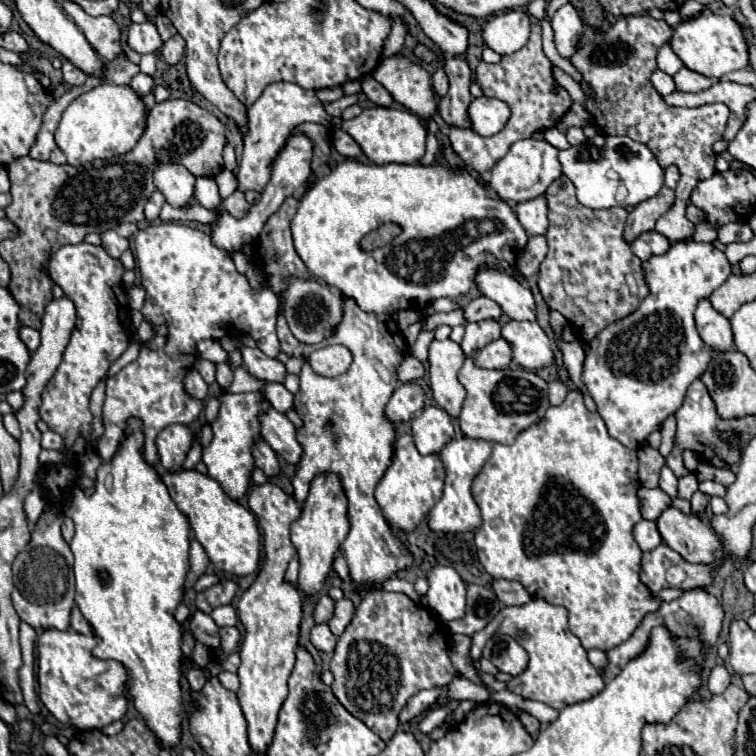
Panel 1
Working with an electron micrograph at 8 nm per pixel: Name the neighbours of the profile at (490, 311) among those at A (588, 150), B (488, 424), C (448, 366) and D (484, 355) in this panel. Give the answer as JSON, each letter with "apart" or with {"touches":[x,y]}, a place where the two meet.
{"A":"apart","B":{"touches":[484,320]},"C":"apart","D":"apart"}

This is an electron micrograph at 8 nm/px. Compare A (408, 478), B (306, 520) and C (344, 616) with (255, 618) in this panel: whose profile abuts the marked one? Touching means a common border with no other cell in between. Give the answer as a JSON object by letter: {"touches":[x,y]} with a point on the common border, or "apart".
{"A":"apart","B":{"touches":[290,532]},"C":"apart"}

